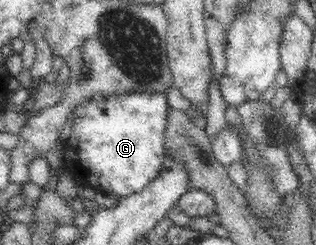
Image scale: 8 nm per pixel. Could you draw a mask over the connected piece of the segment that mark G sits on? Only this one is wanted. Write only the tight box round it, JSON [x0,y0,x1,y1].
[62,92,169,198]

